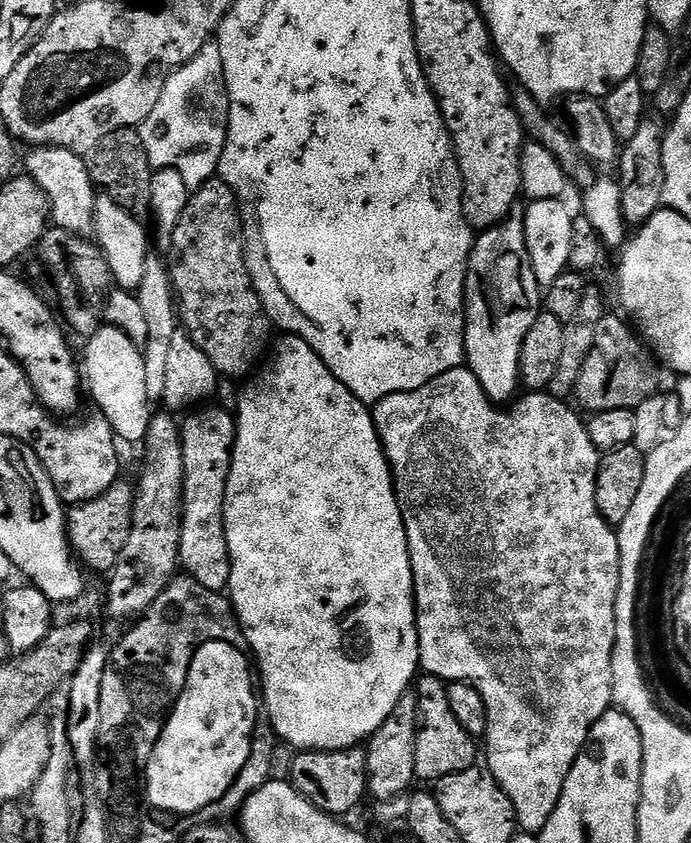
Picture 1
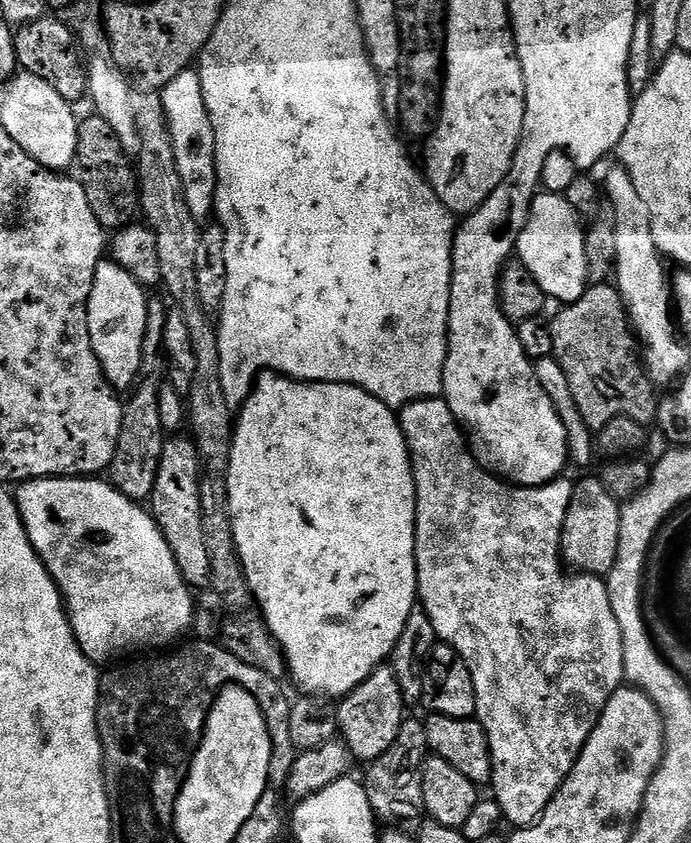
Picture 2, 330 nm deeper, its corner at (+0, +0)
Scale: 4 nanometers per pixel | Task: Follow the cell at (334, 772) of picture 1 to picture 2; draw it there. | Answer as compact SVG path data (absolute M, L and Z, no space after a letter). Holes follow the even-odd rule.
M390 666L375 668L349 696L339 701L336 717L340 723L338 729L345 746L351 750L357 761L371 762L376 760L390 746L394 746L394 738L398 738L398 730L406 719L406 705L402 698L402 686L398 686L398 678Z

